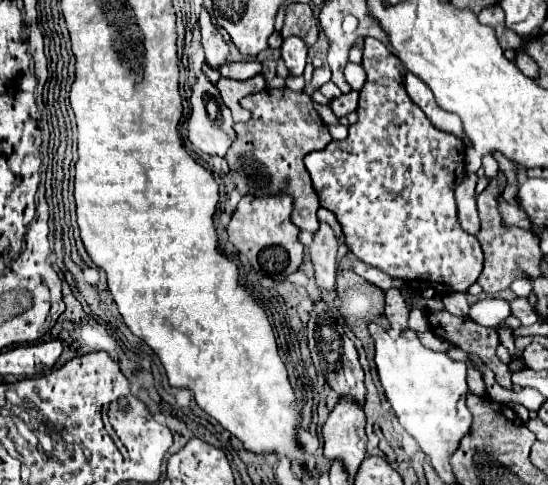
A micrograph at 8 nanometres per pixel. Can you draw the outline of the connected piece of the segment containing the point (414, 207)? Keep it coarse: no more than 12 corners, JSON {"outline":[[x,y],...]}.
{"outline":[[364,38],[358,122],[304,158],[358,260],[466,292],[466,146]]}

